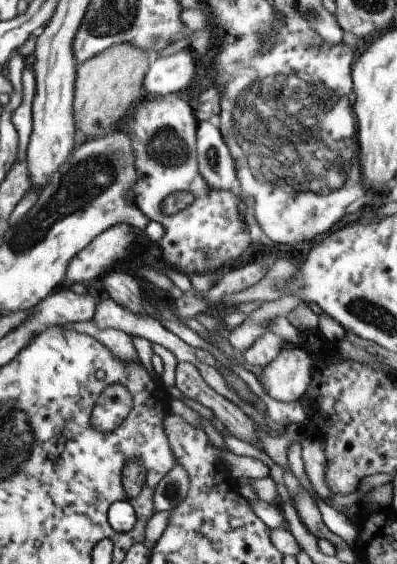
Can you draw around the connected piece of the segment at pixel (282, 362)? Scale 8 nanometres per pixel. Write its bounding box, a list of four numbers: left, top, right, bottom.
[260,346,313,401]

